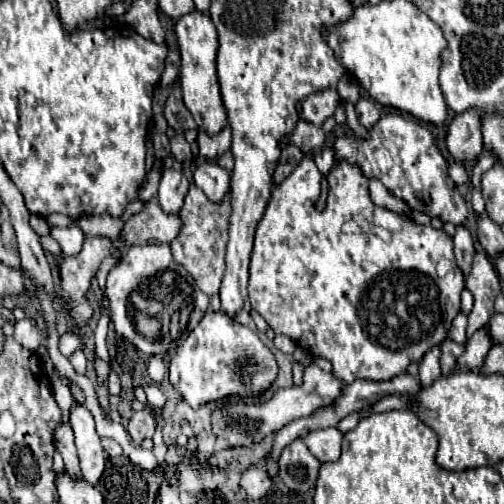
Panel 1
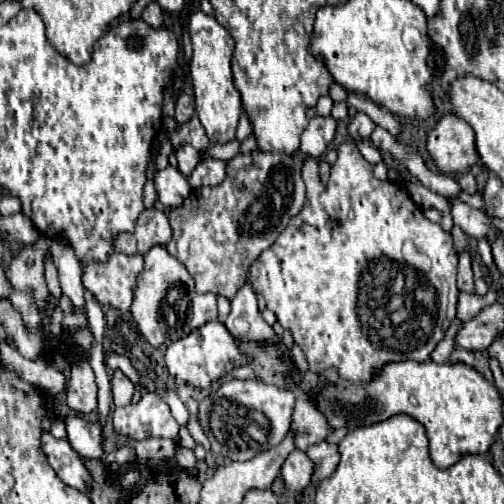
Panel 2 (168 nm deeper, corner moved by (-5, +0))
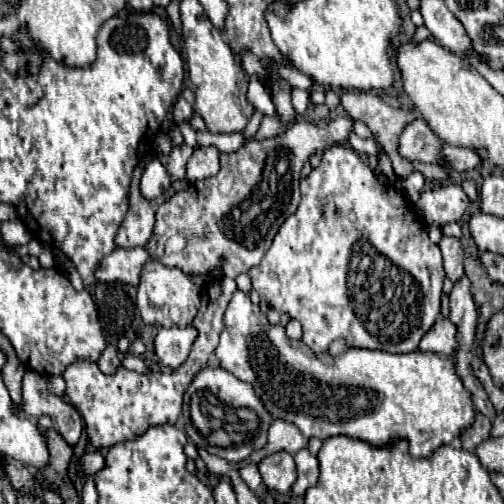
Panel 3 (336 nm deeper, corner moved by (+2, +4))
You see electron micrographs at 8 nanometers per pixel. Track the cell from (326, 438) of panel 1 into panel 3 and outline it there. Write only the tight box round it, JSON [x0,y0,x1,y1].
[292,449,318,495]

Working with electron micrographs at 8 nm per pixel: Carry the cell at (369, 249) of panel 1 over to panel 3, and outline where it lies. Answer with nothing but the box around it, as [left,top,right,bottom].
[248,145,444,353]

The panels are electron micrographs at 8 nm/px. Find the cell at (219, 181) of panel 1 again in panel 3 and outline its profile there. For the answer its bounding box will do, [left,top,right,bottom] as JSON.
[186,147,220,183]

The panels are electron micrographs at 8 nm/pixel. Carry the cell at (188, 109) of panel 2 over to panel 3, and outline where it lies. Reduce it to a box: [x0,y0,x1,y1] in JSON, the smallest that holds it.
[174,95,194,123]

